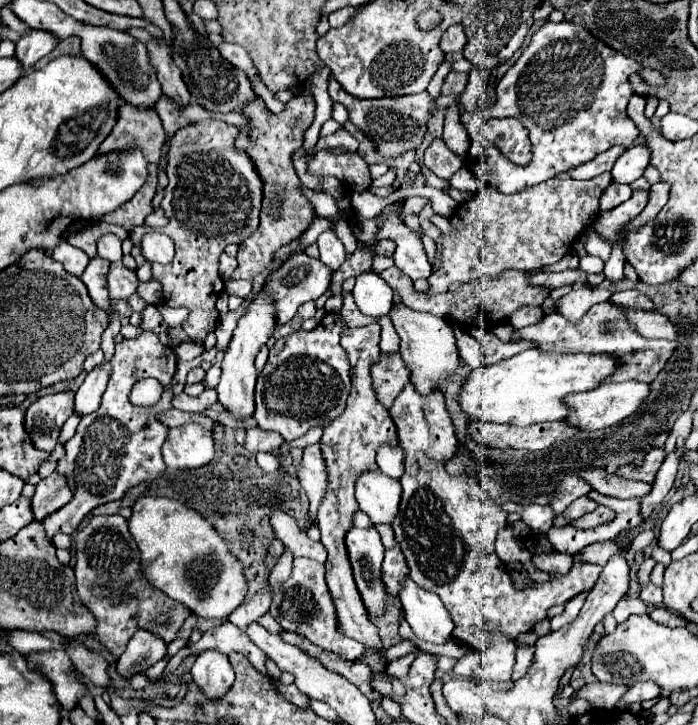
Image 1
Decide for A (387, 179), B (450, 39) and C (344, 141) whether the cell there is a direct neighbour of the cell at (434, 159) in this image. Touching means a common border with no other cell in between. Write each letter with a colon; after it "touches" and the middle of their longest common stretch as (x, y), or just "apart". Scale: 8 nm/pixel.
A: apart
B: apart
C: apart

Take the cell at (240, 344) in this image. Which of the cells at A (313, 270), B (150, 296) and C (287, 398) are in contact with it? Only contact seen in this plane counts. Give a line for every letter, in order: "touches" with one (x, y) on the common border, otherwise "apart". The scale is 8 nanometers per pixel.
A: touches (275, 302)
B: apart
C: touches (254, 393)

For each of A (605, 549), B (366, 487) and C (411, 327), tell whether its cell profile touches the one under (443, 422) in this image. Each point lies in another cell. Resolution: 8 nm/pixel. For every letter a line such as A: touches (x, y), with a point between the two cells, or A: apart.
A: touches (588, 562)
B: touches (399, 502)
C: touches (422, 395)

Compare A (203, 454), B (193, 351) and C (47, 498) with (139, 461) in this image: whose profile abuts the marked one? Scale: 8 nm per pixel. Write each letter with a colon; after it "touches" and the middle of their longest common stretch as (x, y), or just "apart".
A: touches (161, 448)
B: touches (174, 353)
C: touches (70, 490)

